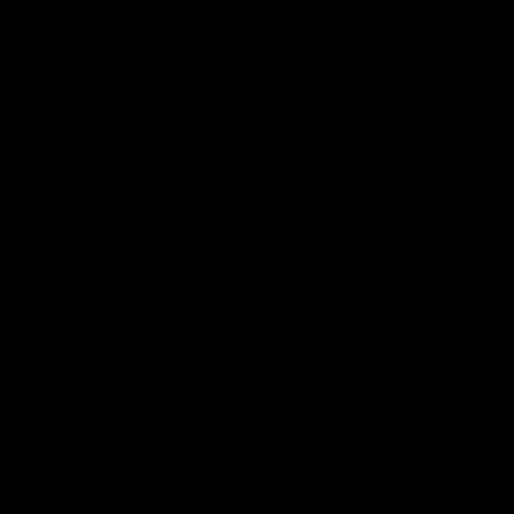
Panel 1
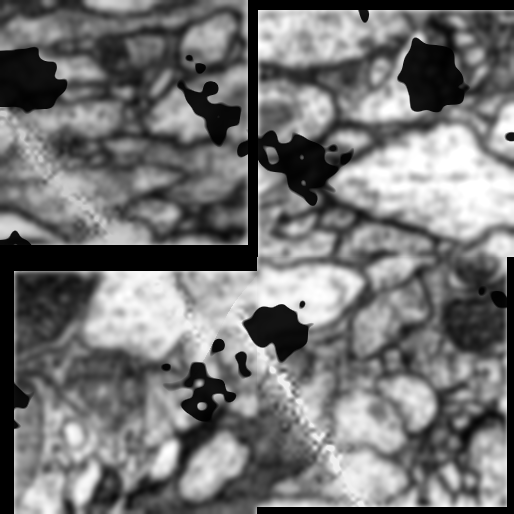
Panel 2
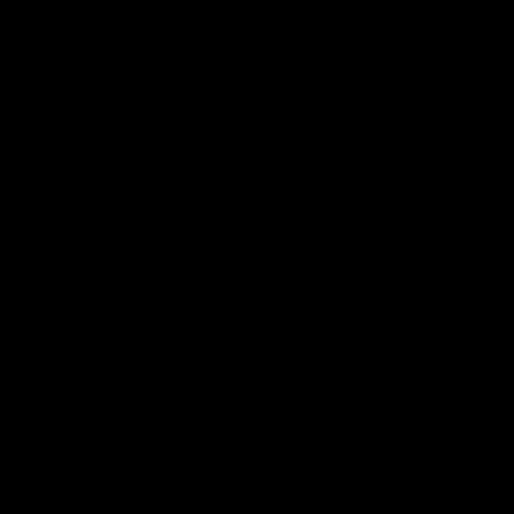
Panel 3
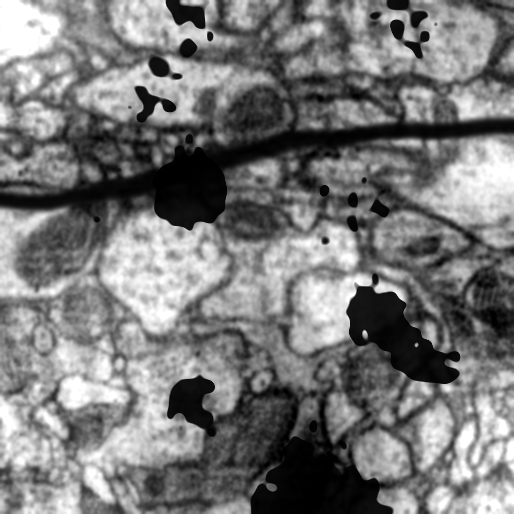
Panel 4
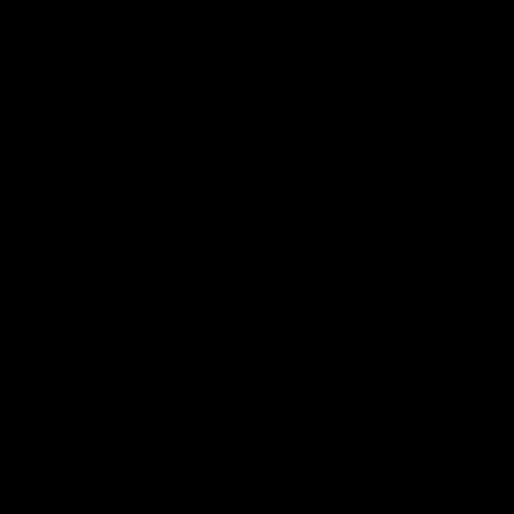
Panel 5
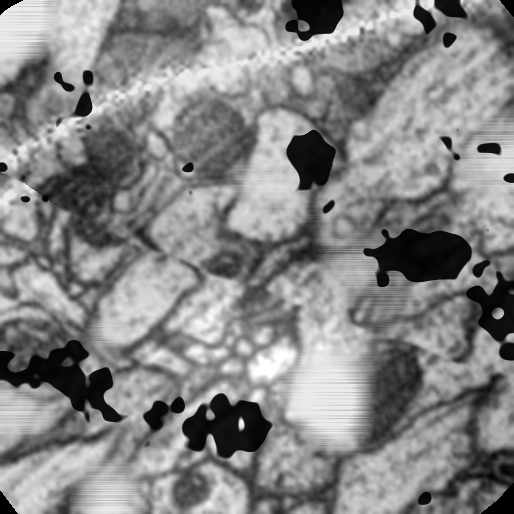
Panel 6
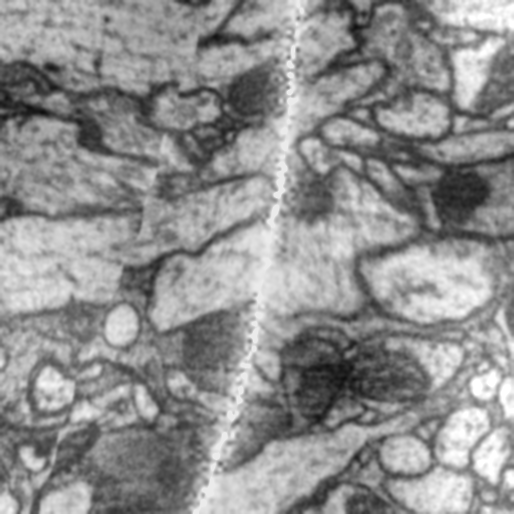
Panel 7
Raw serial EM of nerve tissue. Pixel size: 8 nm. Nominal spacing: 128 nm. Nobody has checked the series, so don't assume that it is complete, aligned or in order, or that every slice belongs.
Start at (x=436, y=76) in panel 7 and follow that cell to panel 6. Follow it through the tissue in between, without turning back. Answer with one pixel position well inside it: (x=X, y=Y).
(x=290, y=461)

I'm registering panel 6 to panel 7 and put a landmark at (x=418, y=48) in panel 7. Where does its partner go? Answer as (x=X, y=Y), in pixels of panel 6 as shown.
(x=267, y=497)

